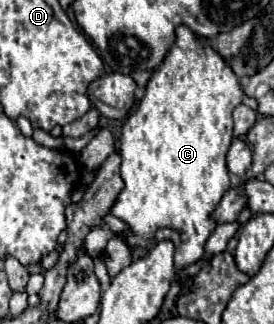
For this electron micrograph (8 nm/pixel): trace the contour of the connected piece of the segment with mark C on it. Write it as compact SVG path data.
M178 25L176 41L170 47L168 55L162 59L160 67L152 71L152 77L146 85L146 95L122 125L120 173L124 179L124 189L118 193L110 213L130 225L130 233L124 237L126 245L148 249L154 243L152 235L156 229L174 227L182 233L182 245L176 249L176 269L188 267L204 255L204 243L216 227L210 213L230 187L226 151L234 139L232 109L242 103L242 97L244 91L240 87L240 81L226 59L190 27Z

